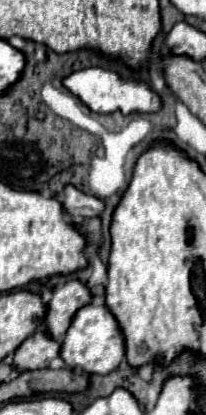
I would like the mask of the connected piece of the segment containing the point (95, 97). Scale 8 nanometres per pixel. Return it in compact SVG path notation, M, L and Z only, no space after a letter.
M84 68L78 72L72 72L66 80L64 86L78 96L92 112L98 114L112 114L120 110L122 114L132 114L132 112L156 112L160 106L160 96L150 90L150 86L142 80L124 80L116 72L104 70L104 68Z

